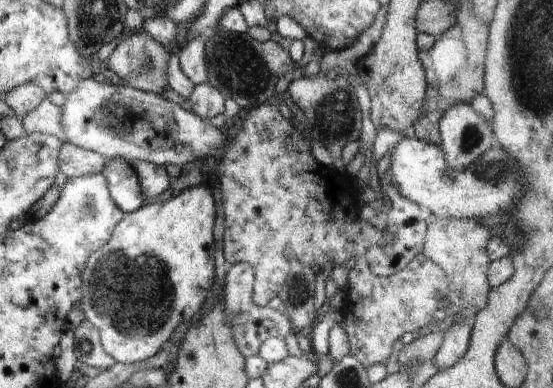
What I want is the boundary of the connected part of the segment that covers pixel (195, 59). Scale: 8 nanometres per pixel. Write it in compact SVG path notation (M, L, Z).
M208 33L197 36L182 47L178 53L180 67L194 85L207 81L205 43L208 39Z

